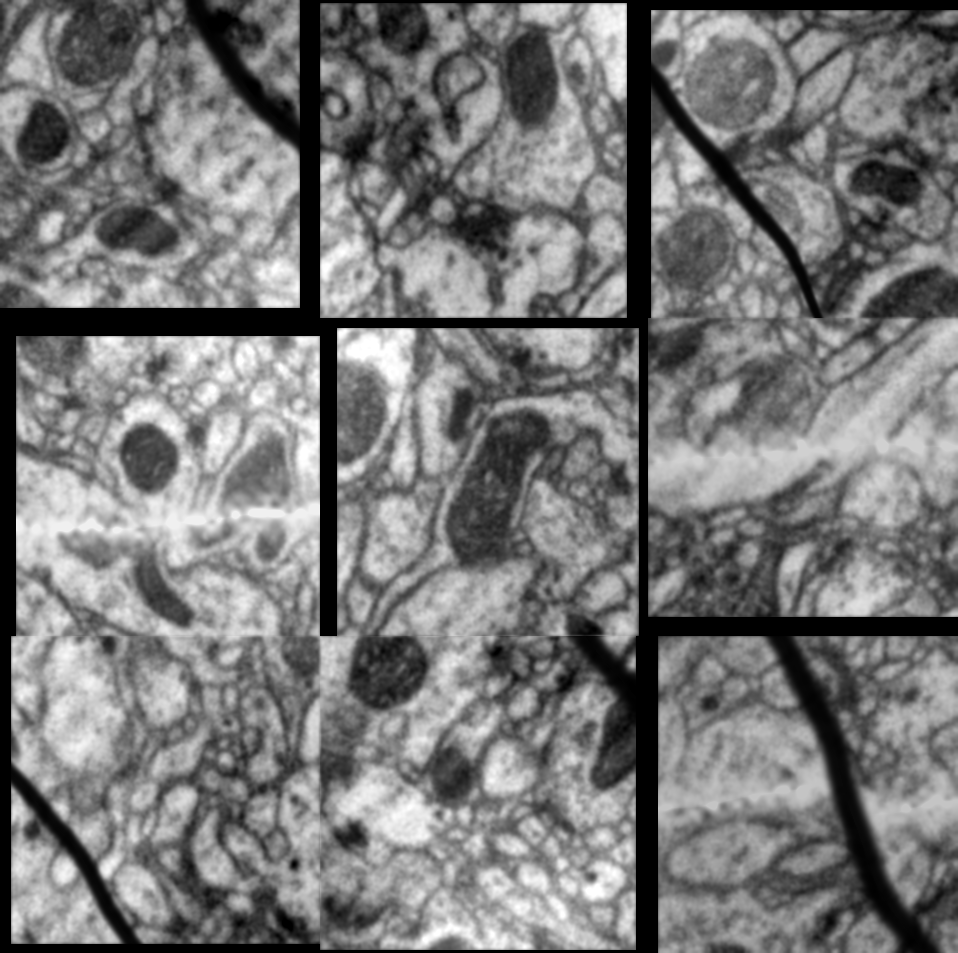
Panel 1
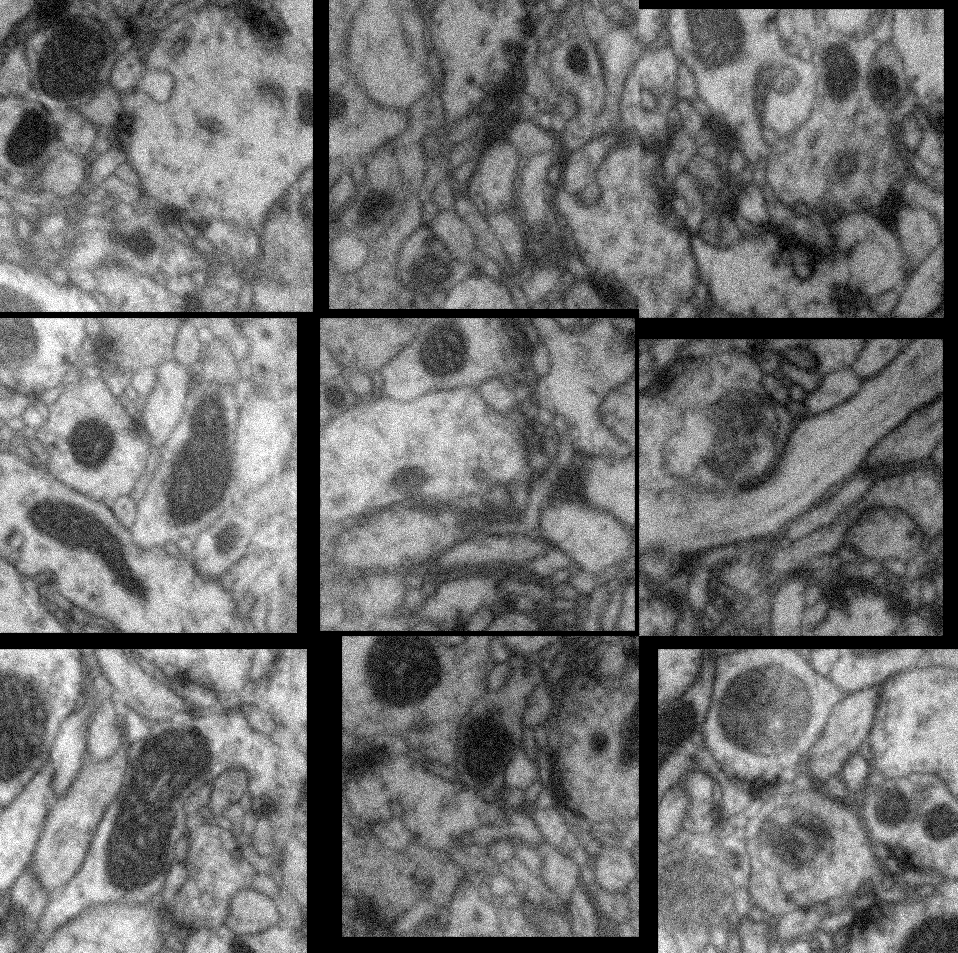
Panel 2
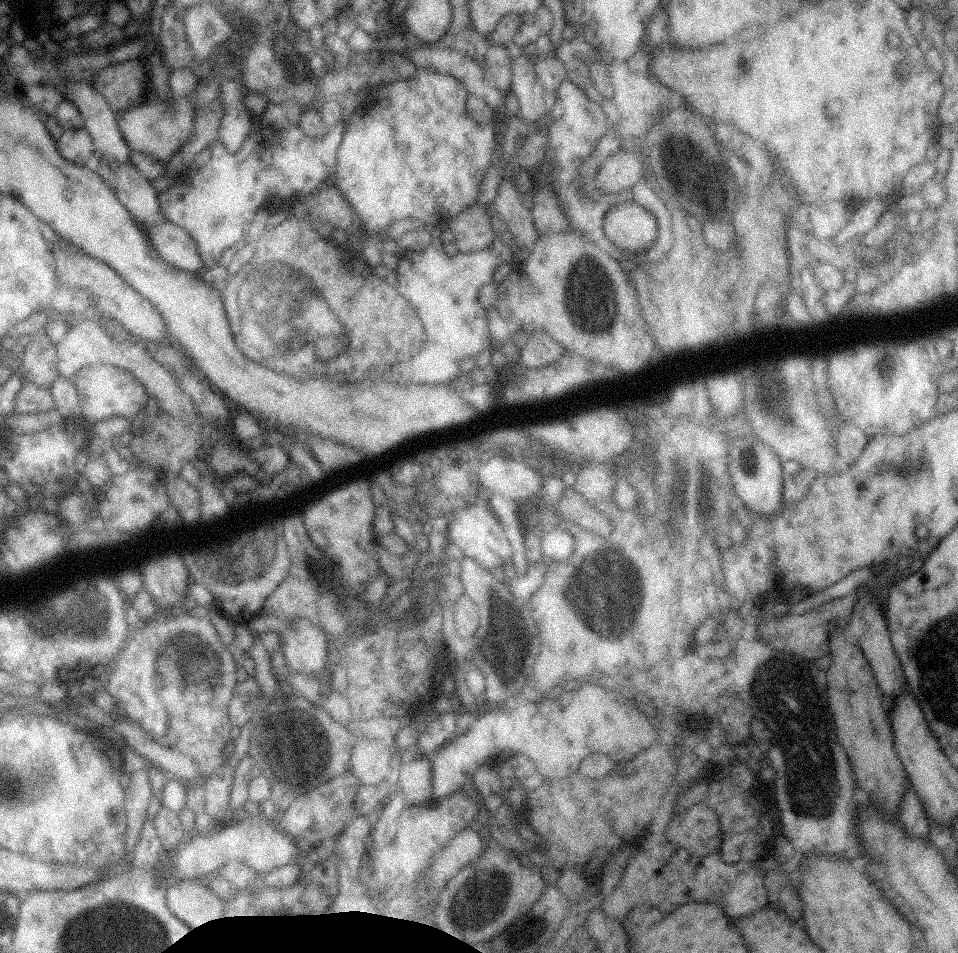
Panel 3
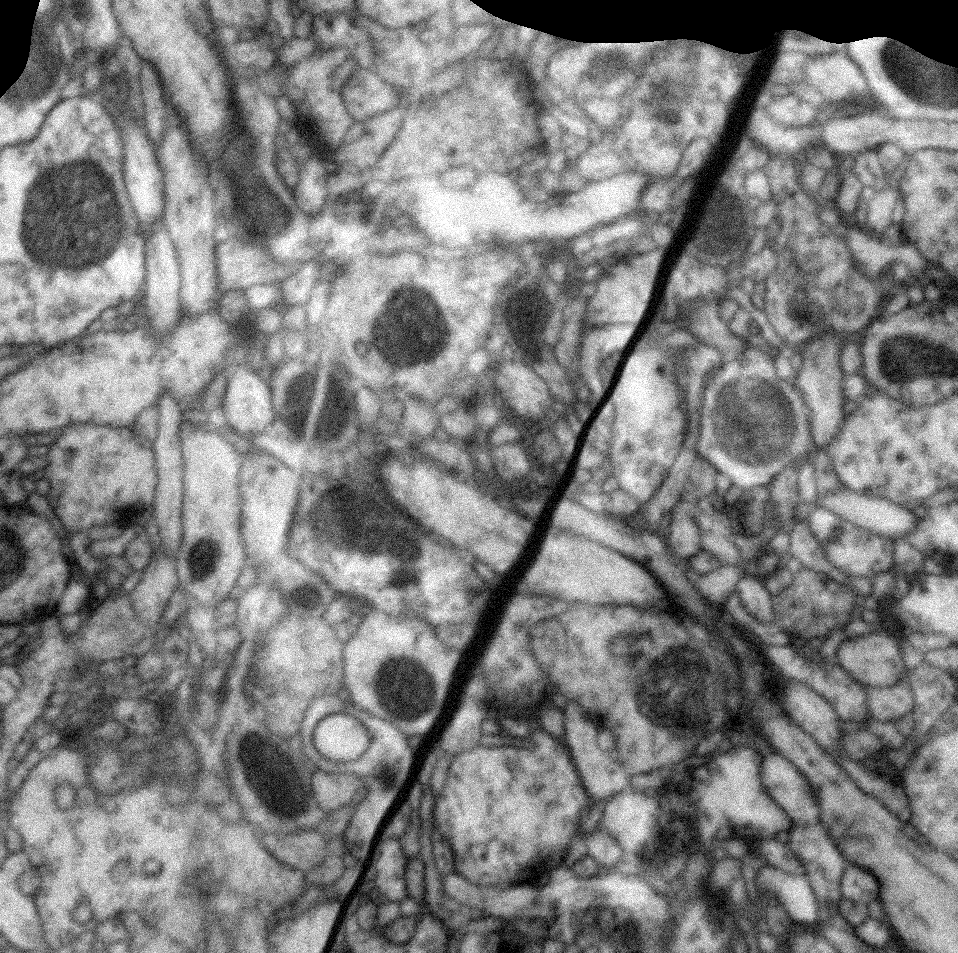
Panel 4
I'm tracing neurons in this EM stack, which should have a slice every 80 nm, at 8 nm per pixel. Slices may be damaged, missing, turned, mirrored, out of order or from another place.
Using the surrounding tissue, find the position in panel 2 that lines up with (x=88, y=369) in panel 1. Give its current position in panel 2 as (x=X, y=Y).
(x=29, y=355)

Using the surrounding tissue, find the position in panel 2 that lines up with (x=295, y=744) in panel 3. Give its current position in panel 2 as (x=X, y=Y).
(x=682, y=887)

